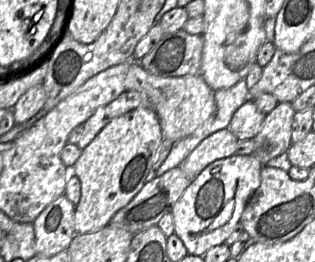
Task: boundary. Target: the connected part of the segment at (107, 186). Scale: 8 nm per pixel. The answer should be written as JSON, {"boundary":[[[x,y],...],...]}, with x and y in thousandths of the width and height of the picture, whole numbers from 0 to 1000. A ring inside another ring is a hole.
{"boundary":[[[444,405],[343,469],[292,542],[260,573],[225,660],[257,698],[257,752],[235,805],[241,893],[295,889],[340,863],[356,828],[397,790],[473,691],[473,664],[502,607],[521,534],[505,450],[479,405]]]}

